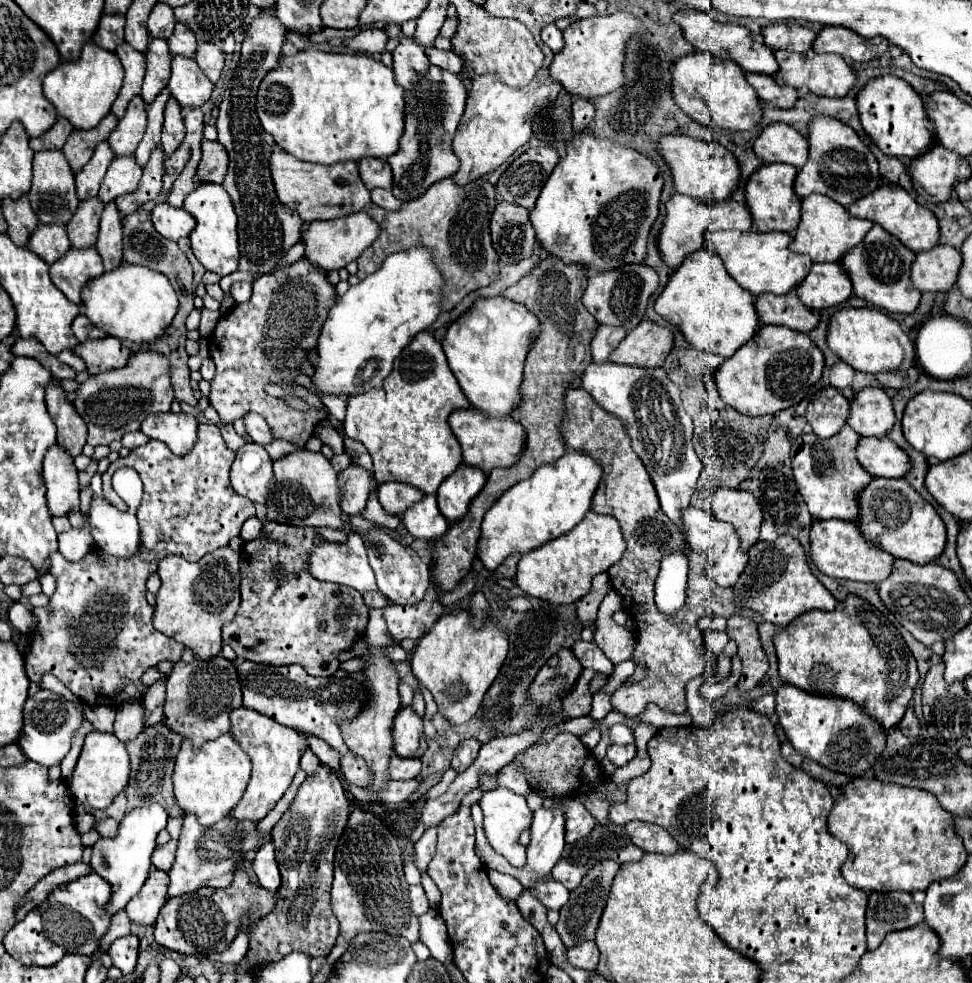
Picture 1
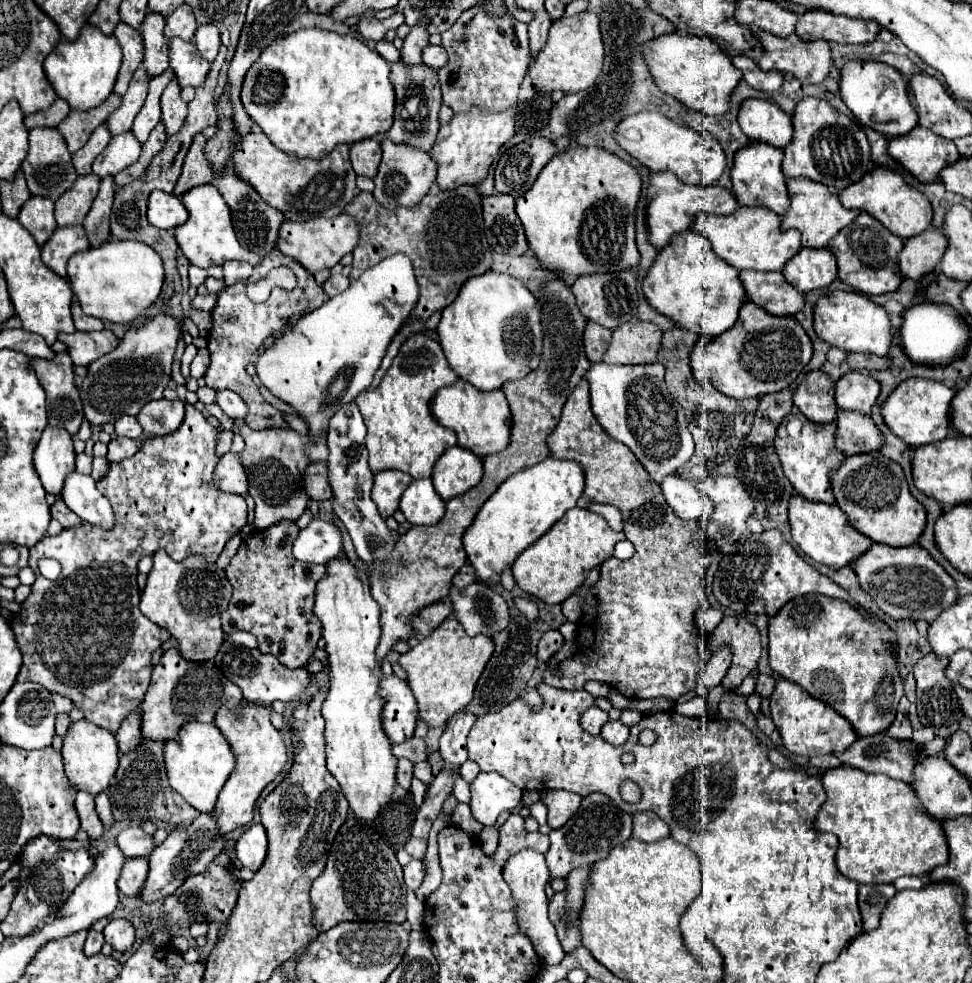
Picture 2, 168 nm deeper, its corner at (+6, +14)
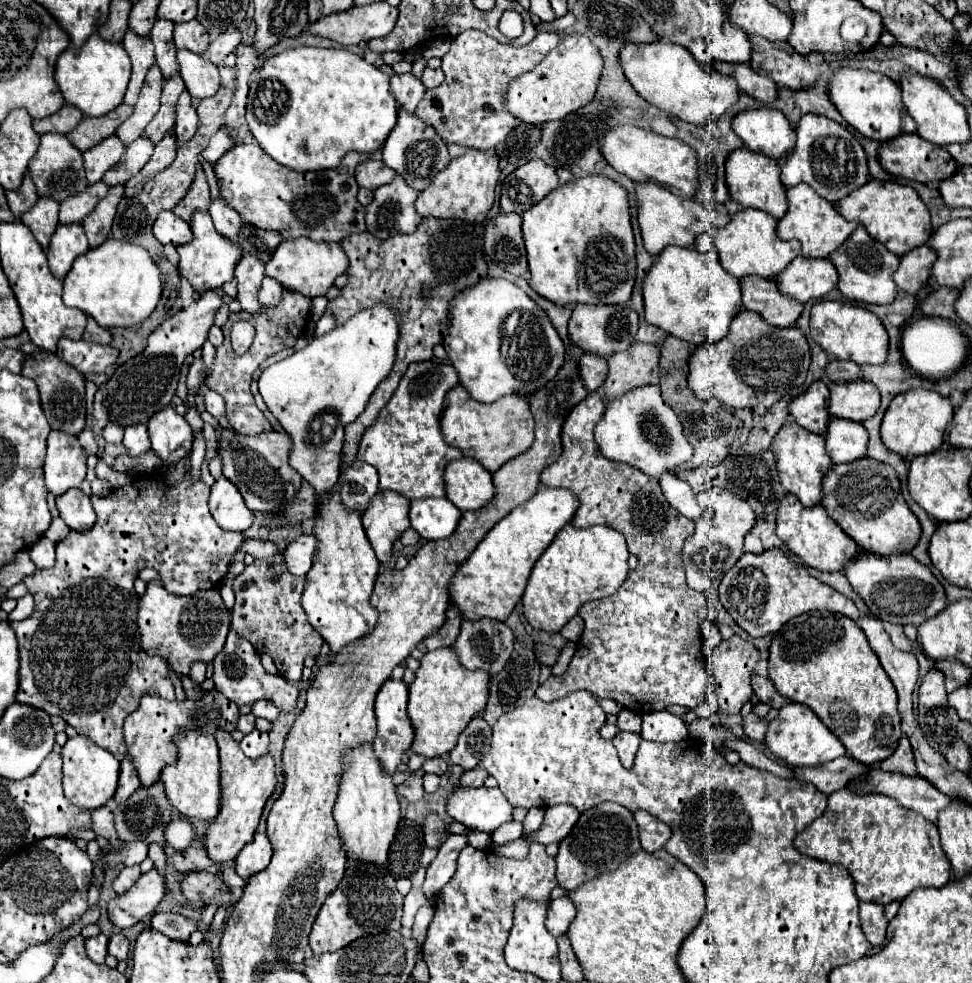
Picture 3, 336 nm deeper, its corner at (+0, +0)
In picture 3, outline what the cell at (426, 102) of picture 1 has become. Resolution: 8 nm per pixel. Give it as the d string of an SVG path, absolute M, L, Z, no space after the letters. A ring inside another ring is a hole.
M402 176L374 192L374 202L366 206L366 226L376 238L390 238L396 232L410 234L418 228L420 216L414 202L418 192L410 188Z

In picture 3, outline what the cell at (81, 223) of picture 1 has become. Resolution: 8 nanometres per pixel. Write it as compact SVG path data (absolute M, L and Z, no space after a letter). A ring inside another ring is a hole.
M96 182L88 186L84 192L70 196L60 204L60 224L80 224L94 208L96 204L106 196L108 186L104 182Z

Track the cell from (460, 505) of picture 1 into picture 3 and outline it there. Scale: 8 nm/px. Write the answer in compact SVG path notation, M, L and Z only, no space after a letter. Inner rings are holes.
M458 458L448 464L444 472L446 498L450 498L462 512L480 510L494 496L492 474L476 460Z

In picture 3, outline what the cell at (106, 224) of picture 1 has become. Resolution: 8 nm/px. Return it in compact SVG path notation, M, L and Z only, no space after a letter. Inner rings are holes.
M112 186L108 190L108 196L104 196L104 200L98 202L98 206L92 210L92 214L86 216L86 220L82 222L86 236L88 236L88 244L90 248L100 246L104 240L110 238L110 228L112 228L112 220L116 216L116 206L120 202L124 194L124 186Z

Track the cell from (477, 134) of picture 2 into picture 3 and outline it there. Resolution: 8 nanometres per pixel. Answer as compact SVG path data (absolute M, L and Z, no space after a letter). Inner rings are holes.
M466 148L466 152L458 158L452 158L450 164L434 176L430 186L418 196L416 212L420 216L434 218L464 218L466 222L482 222L486 212L494 204L494 192L500 178L500 158L498 154L488 154L476 148Z

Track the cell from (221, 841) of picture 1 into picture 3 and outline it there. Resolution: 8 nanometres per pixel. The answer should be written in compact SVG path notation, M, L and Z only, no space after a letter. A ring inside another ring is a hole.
M150 870L148 874L142 874L142 880L138 880L126 894L110 900L108 904L110 920L118 928L132 928L144 916L154 914L164 896L166 878L158 870Z

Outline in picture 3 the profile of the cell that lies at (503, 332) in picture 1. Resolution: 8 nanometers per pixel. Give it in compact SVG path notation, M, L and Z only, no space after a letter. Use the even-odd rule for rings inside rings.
M484 278L476 286L466 288L462 294L458 294L458 298L452 300L450 330L444 336L442 344L446 348L446 354L452 362L452 366L458 372L460 384L478 402L494 402L508 394L518 394L518 396L532 394L536 388L544 386L546 382L550 382L556 376L560 364L564 362L564 352L566 352L556 328L552 326L550 318L546 316L546 312L530 296L526 296L524 290L520 290L516 284L508 282L506 278ZM512 312L522 312L522 318L514 328L510 328L510 334L506 332L506 340L504 340L504 322Z

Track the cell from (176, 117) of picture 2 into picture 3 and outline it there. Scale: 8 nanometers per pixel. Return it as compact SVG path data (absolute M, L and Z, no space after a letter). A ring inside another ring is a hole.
M182 92L182 96L178 98L176 104L176 124L174 124L174 134L178 138L180 144L188 142L198 130L198 116L196 116L196 108L190 102L190 94Z

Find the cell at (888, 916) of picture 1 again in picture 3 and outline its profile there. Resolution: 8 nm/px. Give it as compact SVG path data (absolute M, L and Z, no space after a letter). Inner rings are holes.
M860 902L860 920L866 940L872 946L882 946L888 926L888 920L884 916L884 906L874 902Z

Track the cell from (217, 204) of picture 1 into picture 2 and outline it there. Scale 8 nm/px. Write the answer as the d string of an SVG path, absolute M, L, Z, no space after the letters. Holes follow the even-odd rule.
M204 184L204 186L188 190L182 196L182 204L186 206L190 216L182 226L176 228L174 238L180 246L180 250L184 252L184 256L190 260L190 264L194 264L198 268L208 268L208 266L222 266L228 260L246 260L252 266L262 262L260 254L252 254L240 246L240 242L234 234L234 228L232 228L228 204L224 202L220 192L212 184Z

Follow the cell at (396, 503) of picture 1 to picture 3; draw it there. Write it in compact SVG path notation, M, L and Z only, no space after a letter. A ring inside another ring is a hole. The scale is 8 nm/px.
M378 492L370 502L368 510L362 514L362 524L366 522L366 536L384 564L392 554L392 544L404 530L410 528L408 520L410 500L398 492Z

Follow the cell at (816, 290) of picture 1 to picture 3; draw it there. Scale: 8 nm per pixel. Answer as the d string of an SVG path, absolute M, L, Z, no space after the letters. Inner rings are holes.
M806 258L790 262L790 268L778 276L778 288L784 296L794 296L798 302L824 298L838 286L838 272L828 258Z

